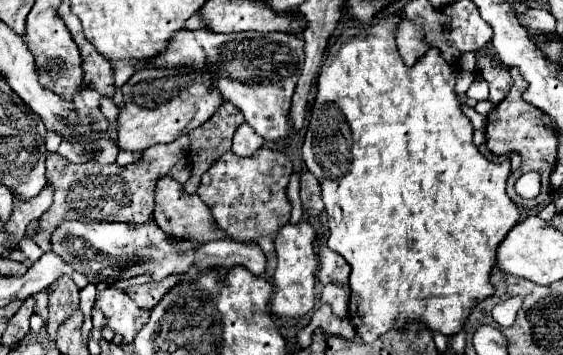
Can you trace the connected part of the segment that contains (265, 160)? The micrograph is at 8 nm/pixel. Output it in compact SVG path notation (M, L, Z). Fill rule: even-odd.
M259 149L251 157L237 157L235 153L225 153L221 161L217 161L203 177L197 189L197 195L211 209L215 223L229 237L243 243L257 243L265 257L267 269L265 277L273 277L277 255L275 255L275 237L283 225L289 223L291 203L287 197L289 177L293 173L291 163L279 151Z

